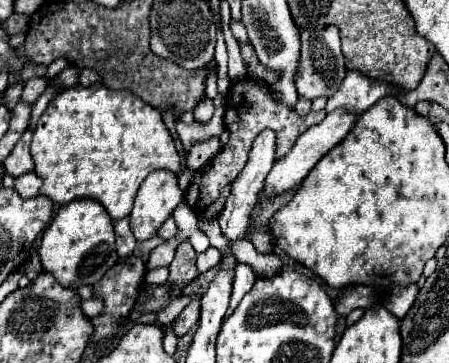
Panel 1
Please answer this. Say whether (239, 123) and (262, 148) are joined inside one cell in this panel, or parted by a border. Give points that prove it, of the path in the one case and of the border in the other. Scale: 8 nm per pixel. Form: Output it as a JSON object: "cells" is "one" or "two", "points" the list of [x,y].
{"cells":"two","points":[[219,215],[223,210],[234,180],[246,165],[254,138],[264,128],[272,128],[276,132],[275,159]]}

